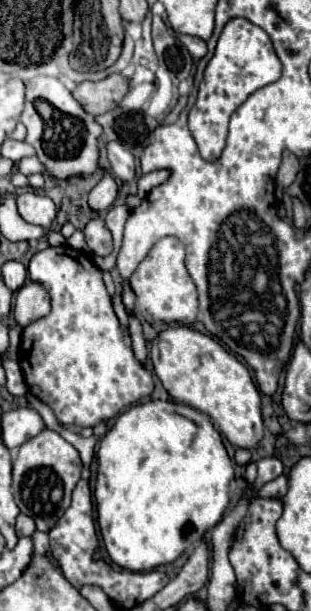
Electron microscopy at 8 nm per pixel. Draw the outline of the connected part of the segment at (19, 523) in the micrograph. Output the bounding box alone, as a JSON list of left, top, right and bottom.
[16,514,36,536]

